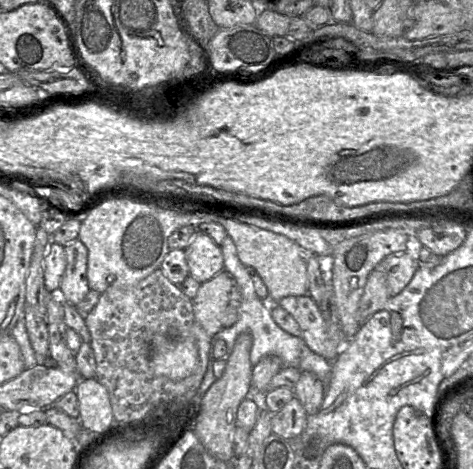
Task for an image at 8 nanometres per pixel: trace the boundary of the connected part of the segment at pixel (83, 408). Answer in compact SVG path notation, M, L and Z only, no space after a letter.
M80 379L75 392L79 403L79 422L90 432L102 432L114 422L107 389L96 379Z

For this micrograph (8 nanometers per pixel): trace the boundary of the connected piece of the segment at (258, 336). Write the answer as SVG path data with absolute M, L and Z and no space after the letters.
M227 236L220 247L224 258L224 270L230 273L238 283L241 290L242 302L238 311L236 323L229 328L223 328L215 334L212 337L212 347L215 341L222 339L226 342L227 350L230 354L233 351L238 335L241 333L250 333L253 338L250 351L250 361L253 367L265 356L277 356L282 360L284 367L298 368L303 345L306 345L305 342L302 338L295 337L281 329L273 320L270 308L273 304L278 303L271 303L270 298L268 302L263 302L257 296L251 278L246 270L246 266L238 258L237 249L232 238Z

